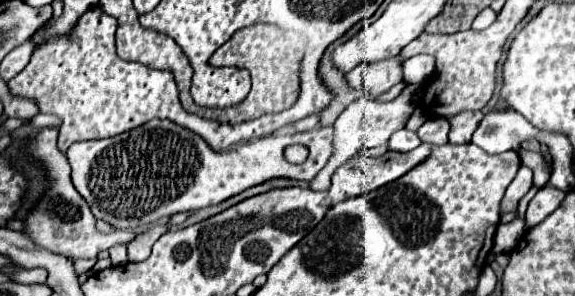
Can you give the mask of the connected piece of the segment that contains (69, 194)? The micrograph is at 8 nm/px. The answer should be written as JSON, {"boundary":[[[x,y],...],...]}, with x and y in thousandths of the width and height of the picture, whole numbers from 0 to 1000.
{"boundary":[[[75,432],[71,453],[64,459],[64,473],[50,493],[54,520],[64,527],[85,581],[85,608],[89,608],[89,635],[82,642],[82,662],[71,669],[71,682],[61,696],[64,716],[54,716],[47,736],[47,797],[54,797],[61,811],[61,824],[71,824],[75,838],[110,858],[110,865],[123,865],[123,872],[165,872],[176,845],[190,845],[200,824],[224,824],[238,804],[235,784],[228,777],[200,777],[197,791],[176,791],[165,770],[165,730],[158,723],[151,682],[137,662],[137,649],[130,642],[127,615],[123,615],[123,568],[120,547],[113,534],[110,514],[103,514],[99,500],[99,439],[96,432]]]}

